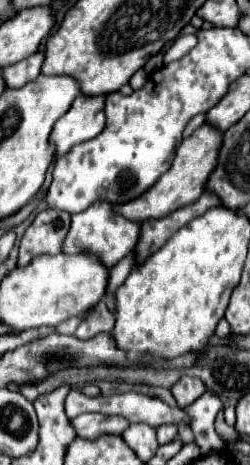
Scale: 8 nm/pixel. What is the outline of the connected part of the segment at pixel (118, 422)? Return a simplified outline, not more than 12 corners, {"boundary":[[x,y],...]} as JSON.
{"boundary":[[80,414],[70,422],[76,434],[96,440],[122,434],[130,424],[122,416]]}

